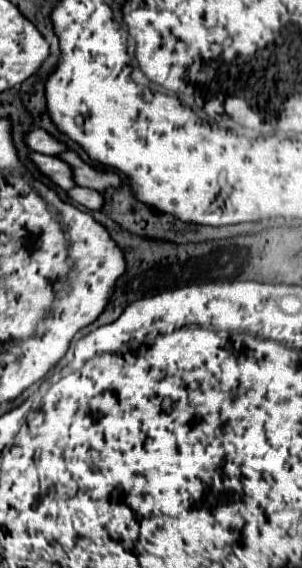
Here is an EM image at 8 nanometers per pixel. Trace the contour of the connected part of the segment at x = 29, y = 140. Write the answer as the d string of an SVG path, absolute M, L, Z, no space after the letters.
M31 129L23 135L23 143L31 149L31 151L37 151L37 153L43 153L43 155L57 155L57 153L63 153L67 147L61 145L59 141L55 141L49 133L45 133L43 129Z

